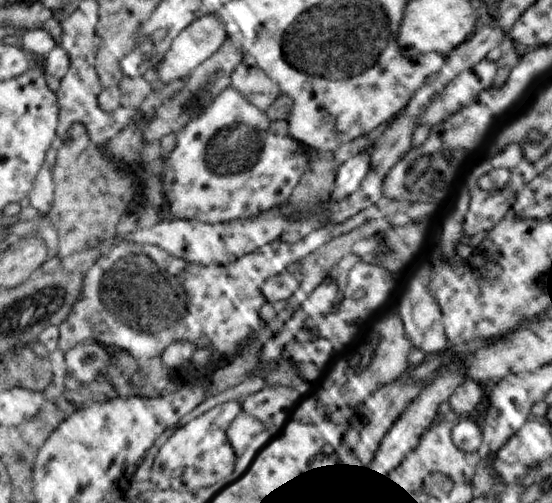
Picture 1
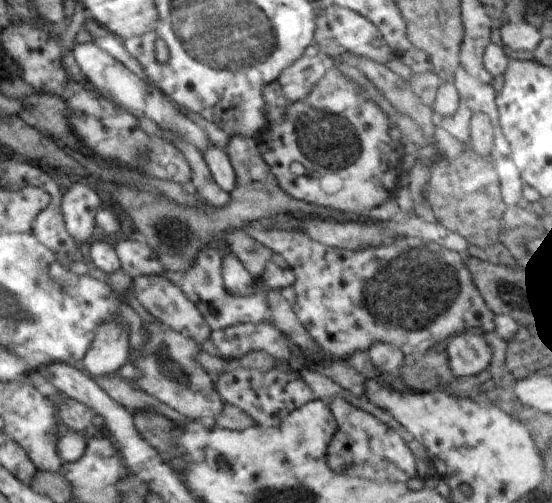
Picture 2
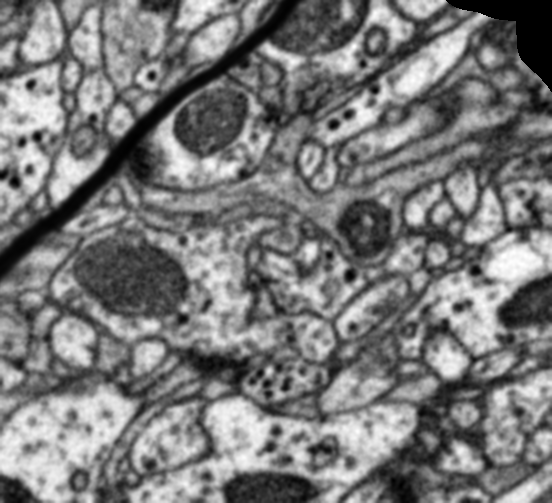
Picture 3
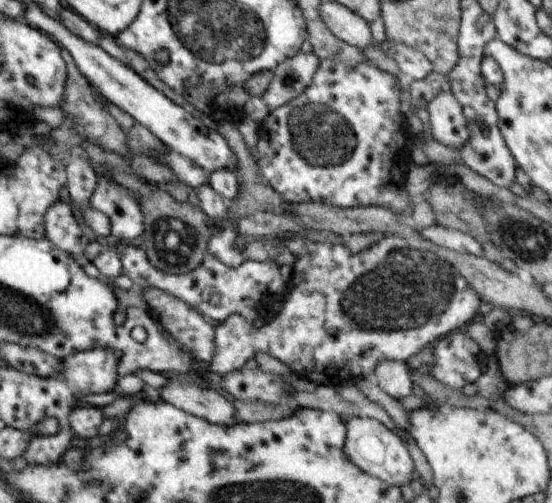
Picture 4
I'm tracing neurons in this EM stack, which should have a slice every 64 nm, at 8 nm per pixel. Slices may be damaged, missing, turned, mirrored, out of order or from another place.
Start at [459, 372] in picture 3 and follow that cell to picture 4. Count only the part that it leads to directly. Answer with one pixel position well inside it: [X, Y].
[21, 401]

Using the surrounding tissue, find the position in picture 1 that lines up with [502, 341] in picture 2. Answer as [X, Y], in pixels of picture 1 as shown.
[60, 351]

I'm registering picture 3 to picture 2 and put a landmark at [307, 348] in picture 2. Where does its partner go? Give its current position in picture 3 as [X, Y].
[235, 339]

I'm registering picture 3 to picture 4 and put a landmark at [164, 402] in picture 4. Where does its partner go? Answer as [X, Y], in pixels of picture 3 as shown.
[381, 396]

